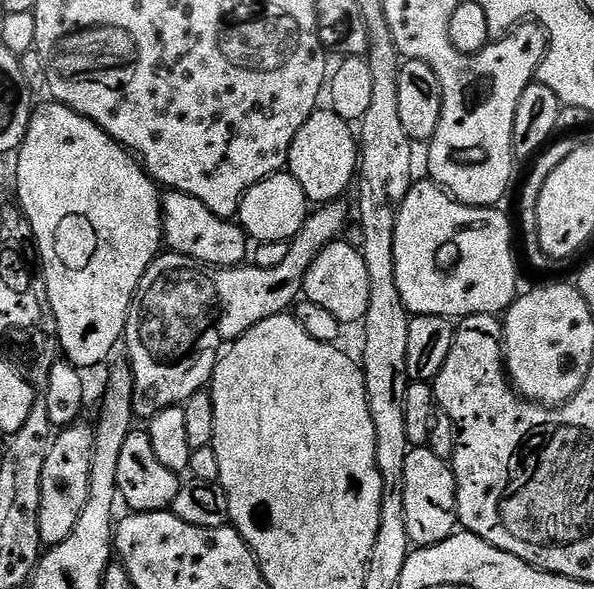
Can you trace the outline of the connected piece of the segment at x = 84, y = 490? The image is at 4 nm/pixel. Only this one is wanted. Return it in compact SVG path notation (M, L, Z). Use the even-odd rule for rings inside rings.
M72 425L64 427L55 436L55 444L49 449L49 457L45 457L45 469L41 469L41 541L44 548L55 547L69 533L73 533L73 525L77 525L77 517L81 517L81 509L85 509L85 501L89 497L89 477L93 469L95 456L95 433L90 426Z

